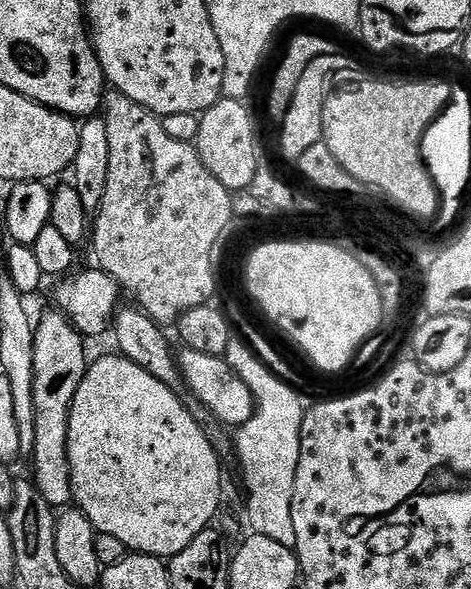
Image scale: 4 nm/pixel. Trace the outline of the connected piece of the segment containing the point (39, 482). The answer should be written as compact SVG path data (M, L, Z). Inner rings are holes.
M61 312L47 314L34 323L35 343L33 344L33 404L36 414L36 440L29 456L30 473L37 492L45 496L52 508L67 508L72 505L71 469L69 468L69 412L77 388L89 365L87 350L83 347L84 335Z

